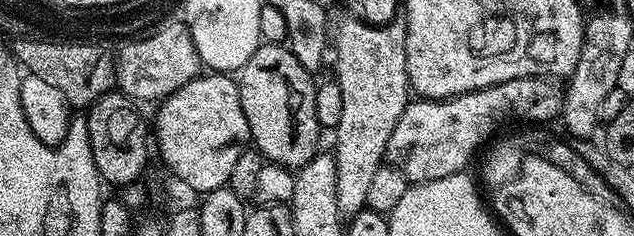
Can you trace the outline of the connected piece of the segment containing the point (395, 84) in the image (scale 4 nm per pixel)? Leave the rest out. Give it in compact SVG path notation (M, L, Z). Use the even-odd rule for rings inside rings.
M360 19L343 21L339 25L339 34L334 34L335 73L334 80L341 87L341 123L333 130L335 149L333 156L337 163L337 183L333 187L333 205L350 219L367 208L367 192L377 171L385 163L389 135L393 135L393 127L397 127L397 119L401 119L401 111L405 111L409 100L407 84L407 38L406 20L396 19L387 25L370 25Z

